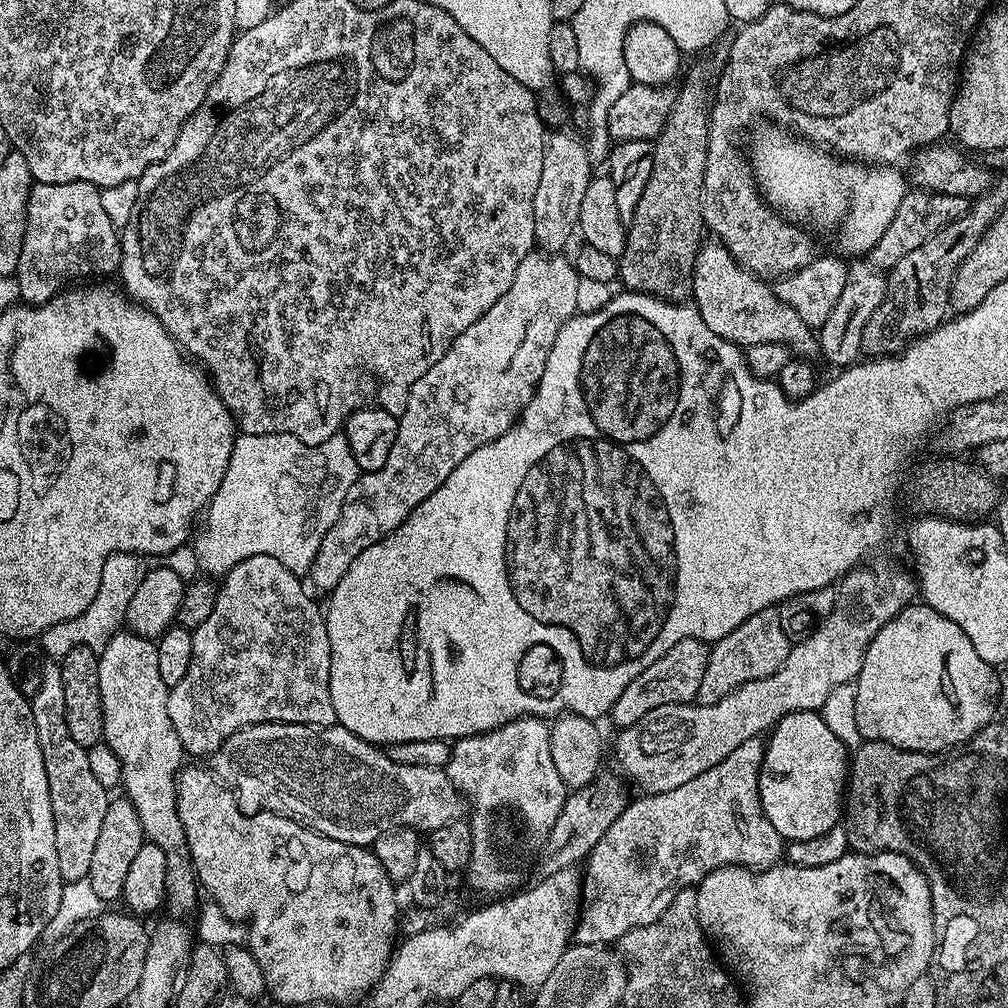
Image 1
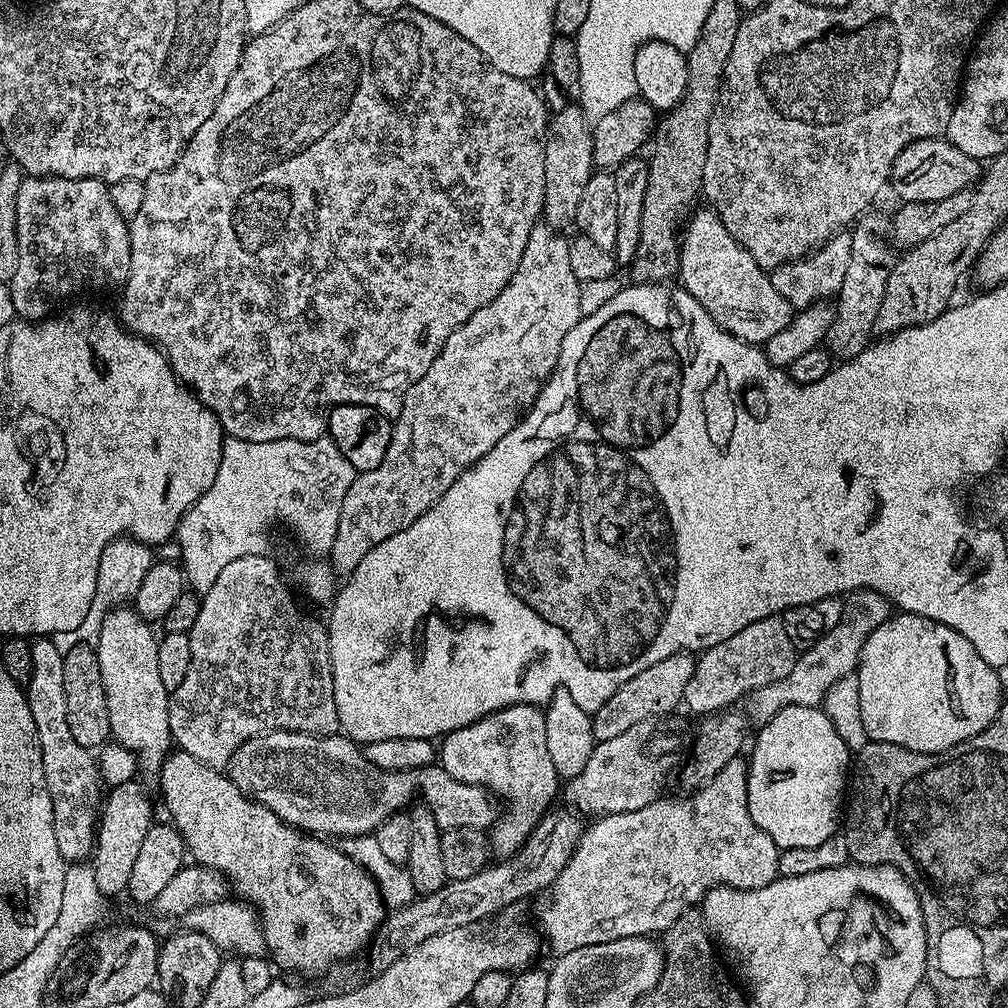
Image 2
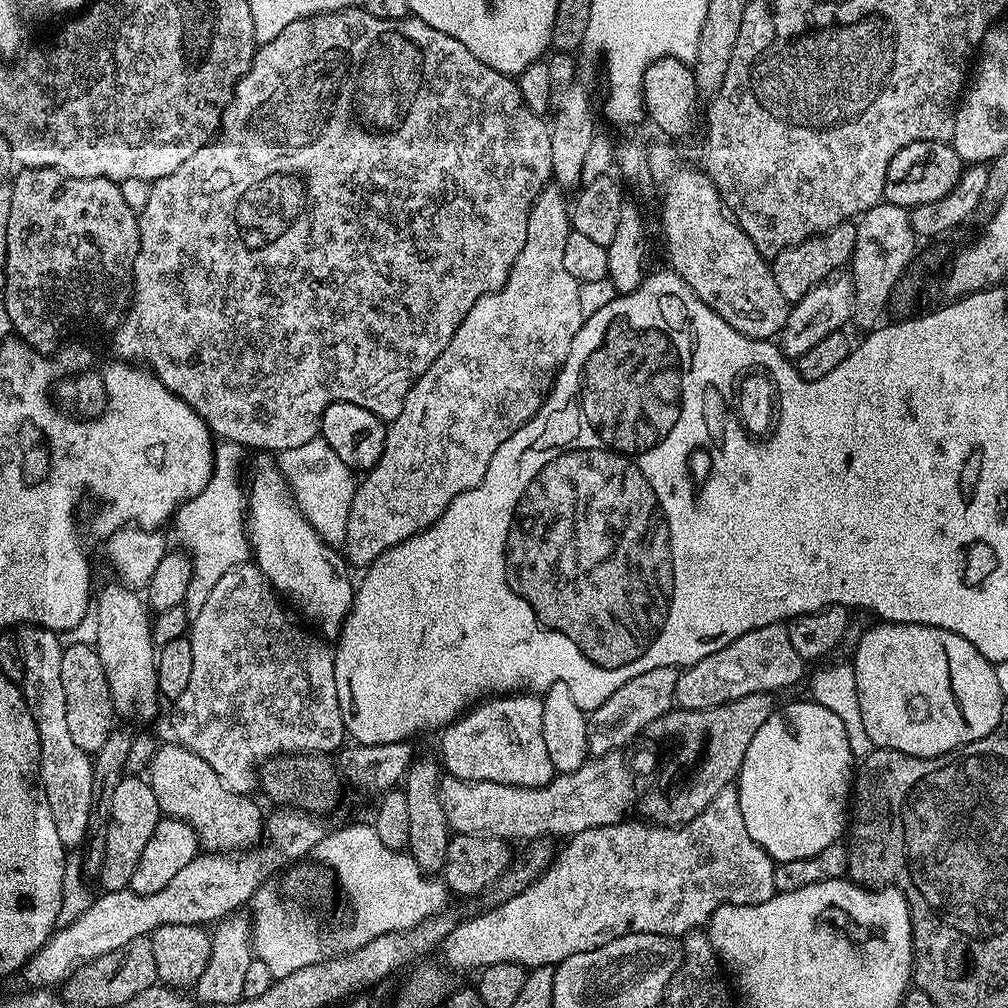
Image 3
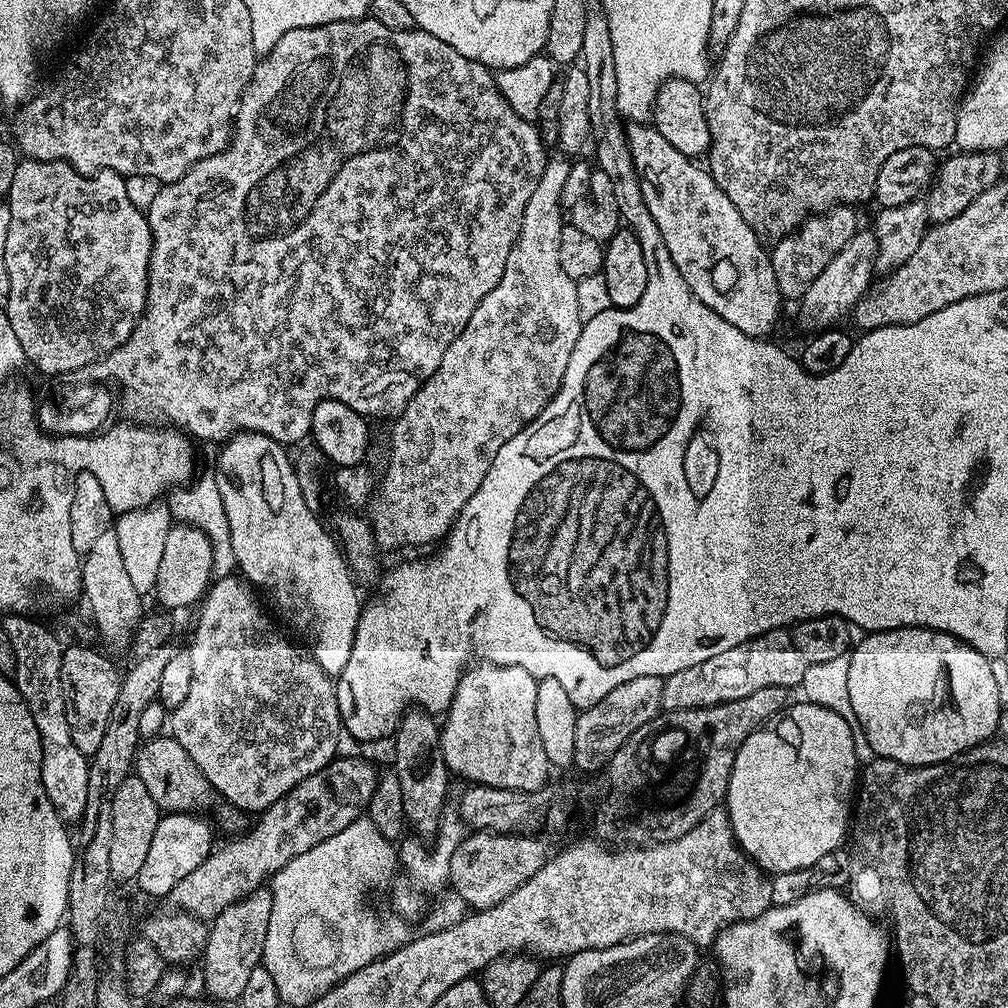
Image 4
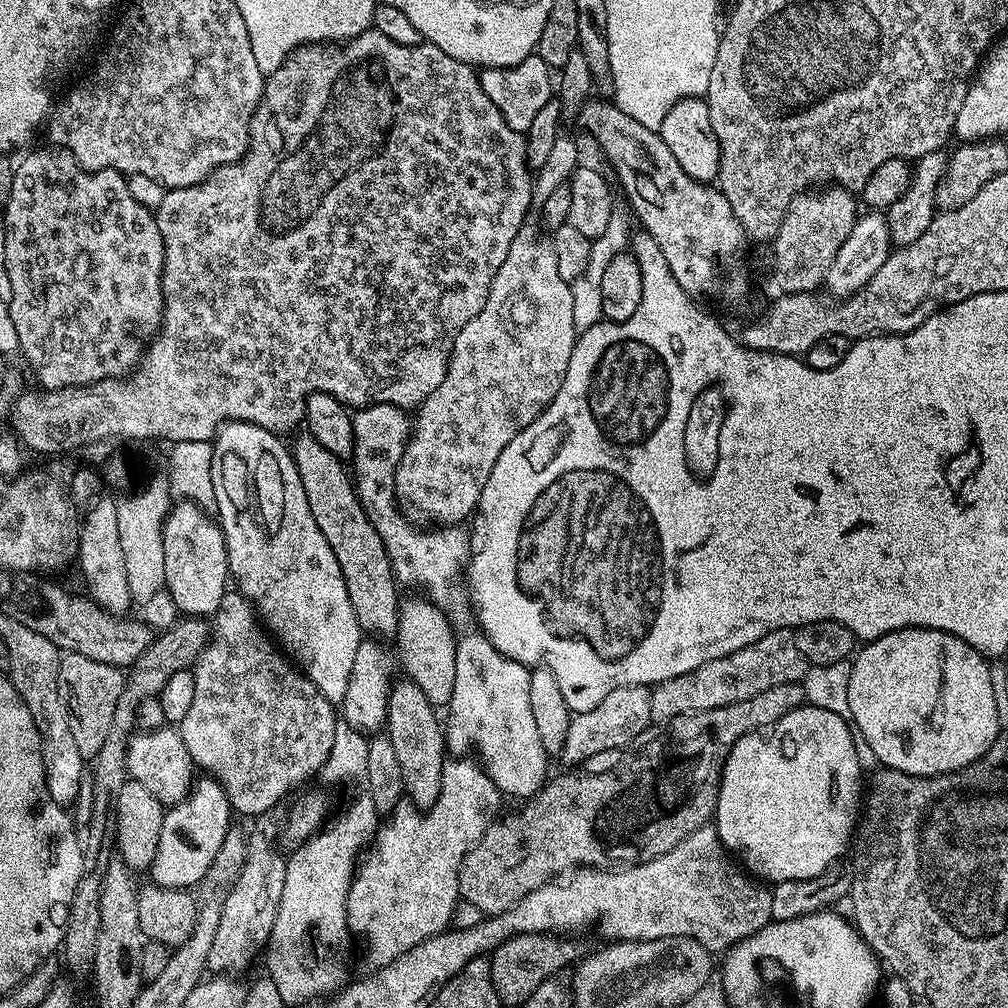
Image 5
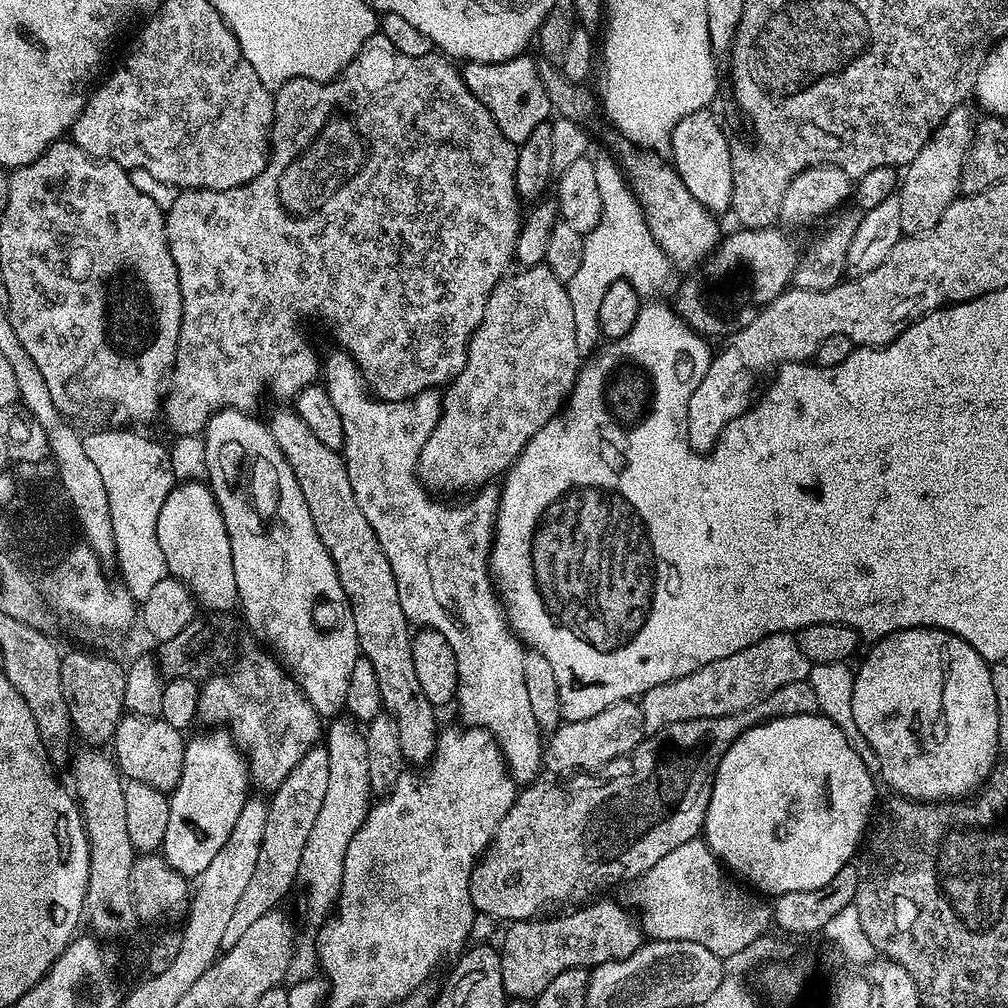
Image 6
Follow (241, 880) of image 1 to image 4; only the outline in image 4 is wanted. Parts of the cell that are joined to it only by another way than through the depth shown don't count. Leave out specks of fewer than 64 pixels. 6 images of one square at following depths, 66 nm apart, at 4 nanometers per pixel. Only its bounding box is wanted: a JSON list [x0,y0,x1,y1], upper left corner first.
[134,734,214,814]

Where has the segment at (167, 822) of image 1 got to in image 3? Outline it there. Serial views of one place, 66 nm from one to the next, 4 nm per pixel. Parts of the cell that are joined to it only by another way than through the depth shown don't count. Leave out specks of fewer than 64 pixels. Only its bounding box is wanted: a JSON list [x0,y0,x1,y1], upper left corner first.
[94,582,158,720]

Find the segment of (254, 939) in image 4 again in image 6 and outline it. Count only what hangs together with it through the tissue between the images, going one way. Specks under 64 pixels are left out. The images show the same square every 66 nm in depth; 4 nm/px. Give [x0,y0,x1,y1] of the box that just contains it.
[222,746,329,949]

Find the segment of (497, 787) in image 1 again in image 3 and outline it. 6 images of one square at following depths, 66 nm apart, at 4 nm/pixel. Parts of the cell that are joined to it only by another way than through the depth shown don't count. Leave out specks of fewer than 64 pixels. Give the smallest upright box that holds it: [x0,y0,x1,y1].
[438,694,554,788]

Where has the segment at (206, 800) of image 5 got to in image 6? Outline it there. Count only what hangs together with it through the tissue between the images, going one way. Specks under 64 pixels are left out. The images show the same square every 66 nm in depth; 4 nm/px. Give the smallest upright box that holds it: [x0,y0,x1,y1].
[162,730,250,878]

